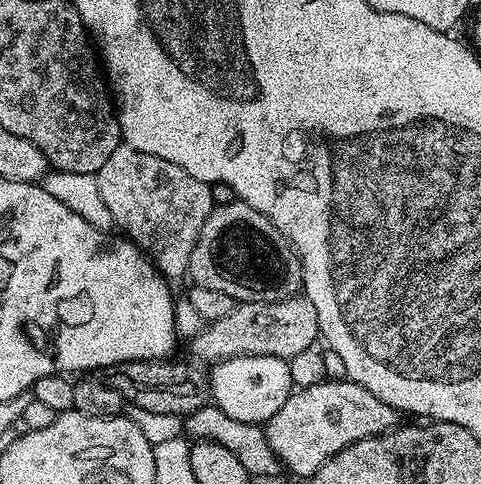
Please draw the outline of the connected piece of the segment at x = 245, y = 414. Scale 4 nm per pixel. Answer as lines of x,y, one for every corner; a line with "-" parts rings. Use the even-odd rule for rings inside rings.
252,355
251,357
233,357
227,361
219,361
209,370
210,396
213,404
224,411
224,415
232,415
232,419
240,419
240,423
262,425
284,407
290,398
292,384
290,380
290,362
285,357
272,355

